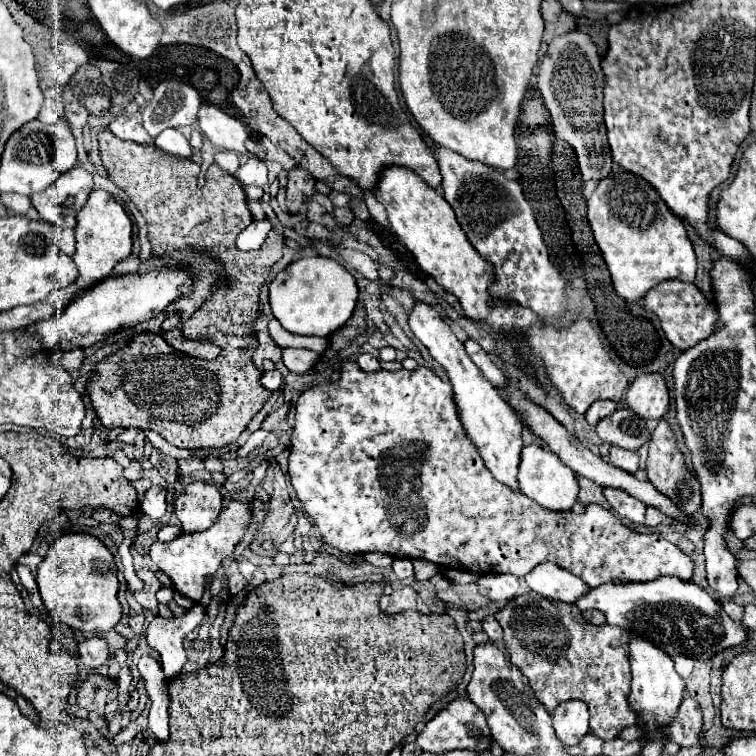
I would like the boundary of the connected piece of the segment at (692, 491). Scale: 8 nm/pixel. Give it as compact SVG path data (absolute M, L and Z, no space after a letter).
M662 419L658 423L658 427L654 429L654 435L650 439L648 461L646 461L646 477L662 495L666 495L672 503L676 503L686 517L694 517L698 513L700 503L702 503L700 485L696 483L696 479L692 479L692 473L686 469L684 455L680 453L678 443L676 443L676 433L666 423L666 419Z

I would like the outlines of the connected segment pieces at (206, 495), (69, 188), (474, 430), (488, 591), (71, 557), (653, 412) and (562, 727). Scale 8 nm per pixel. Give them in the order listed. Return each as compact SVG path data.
M194 481L186 485L182 493L178 493L176 501L176 517L180 519L180 527L184 533L196 533L212 527L222 509L222 495L216 485Z
M72 167L64 171L46 191L32 195L32 205L40 219L58 227L76 227L76 215L86 205L86 199L94 187L92 175L84 167Z
M416 301L408 315L408 325L414 333L416 339L430 351L430 355L446 369L452 389L454 389L454 399L460 409L460 419L464 423L464 429L468 431L468 437L474 441L474 445L480 451L480 457L492 471L494 479L498 479L502 485L510 487L512 491L520 491L518 485L518 463L520 463L520 451L522 451L522 437L520 437L520 423L516 423L516 415L508 411L508 403L504 403L502 395L492 387L488 379L480 375L480 369L468 359L464 345L456 339L452 333L450 325L442 319L442 315L428 303Z
M488 575L484 583L478 583L478 591L492 601L510 601L520 591L520 579L516 575Z
M70 533L58 537L48 557L38 565L36 583L44 605L54 621L82 631L82 633L106 633L122 619L122 605L118 601L118 577L116 563L106 545L88 533Z
M660 373L638 375L628 389L626 403L640 419L660 421L668 413L668 405L670 405L664 377Z
M572 699L572 701L564 701L560 703L560 707L556 707L556 711L552 711L552 721L554 721L554 729L558 739L564 745L578 745L582 741L582 737L590 731L588 727L588 705Z

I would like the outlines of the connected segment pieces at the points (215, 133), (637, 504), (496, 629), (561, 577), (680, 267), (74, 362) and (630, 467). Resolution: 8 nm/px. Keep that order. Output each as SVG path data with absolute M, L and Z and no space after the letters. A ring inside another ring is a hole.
M204 103L198 111L198 125L200 133L212 145L236 153L244 151L244 141L248 137L246 127L238 119L226 115L222 109Z
M606 487L604 489L604 497L608 499L610 507L626 521L634 523L634 525L644 525L644 513L646 513L646 503L638 501L636 497L628 495L626 491L614 489L614 487Z
M494 615L484 617L482 625L484 625L484 631L486 631L486 635L490 637L490 641L500 641L500 639L502 639L502 627L500 627L500 623L496 621Z
M540 563L532 573L526 575L526 583L538 595L564 603L576 603L580 597L592 591L588 583L562 567L554 567L554 563Z
M628 173L602 179L588 199L586 219L610 271L612 285L624 301L640 301L646 291L666 279L694 283L696 255L684 223L664 207L660 195L644 179Z
M80 348L72 351L54 351L50 354L50 359L68 371L78 371L84 363L84 351Z
M612 447L608 455L608 463L626 471L626 473L636 473L638 471L638 453L634 451L624 451L620 447Z

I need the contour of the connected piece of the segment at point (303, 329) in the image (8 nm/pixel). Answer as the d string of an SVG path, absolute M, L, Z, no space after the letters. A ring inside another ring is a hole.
M302 257L290 263L270 283L270 307L280 325L296 335L328 337L350 317L358 301L354 277L330 257Z

